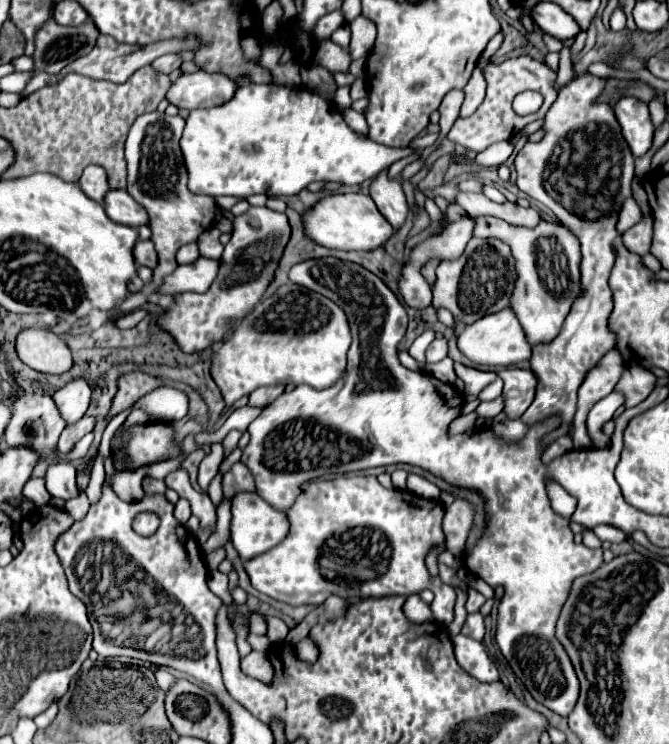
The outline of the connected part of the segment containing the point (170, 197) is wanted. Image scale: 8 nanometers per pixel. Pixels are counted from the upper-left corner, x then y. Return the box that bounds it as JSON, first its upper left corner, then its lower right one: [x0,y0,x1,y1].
[126,112,218,288]

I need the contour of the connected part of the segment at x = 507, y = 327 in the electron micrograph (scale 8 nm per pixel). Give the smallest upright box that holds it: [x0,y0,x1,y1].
[458,308,532,366]

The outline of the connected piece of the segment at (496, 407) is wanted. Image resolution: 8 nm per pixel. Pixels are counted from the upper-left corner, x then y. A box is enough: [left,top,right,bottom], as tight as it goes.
[476,396,504,418]

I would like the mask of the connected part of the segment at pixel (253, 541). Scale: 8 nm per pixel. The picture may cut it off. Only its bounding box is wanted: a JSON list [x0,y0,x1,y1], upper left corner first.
[230,492,288,560]

